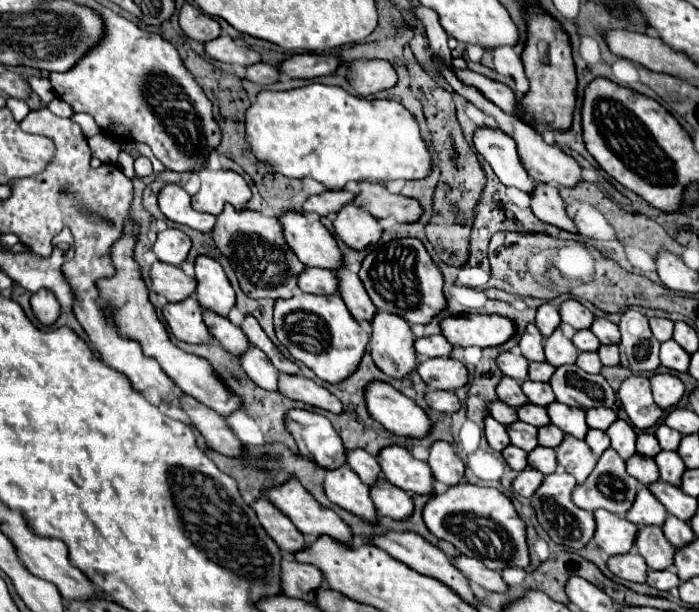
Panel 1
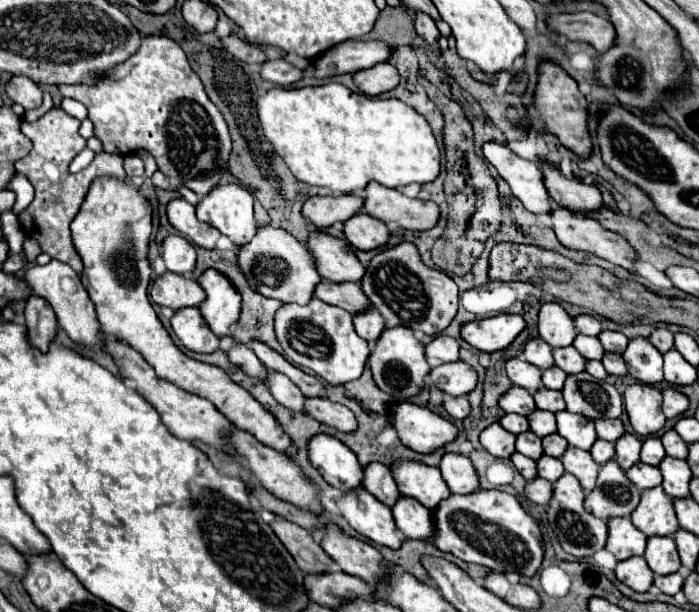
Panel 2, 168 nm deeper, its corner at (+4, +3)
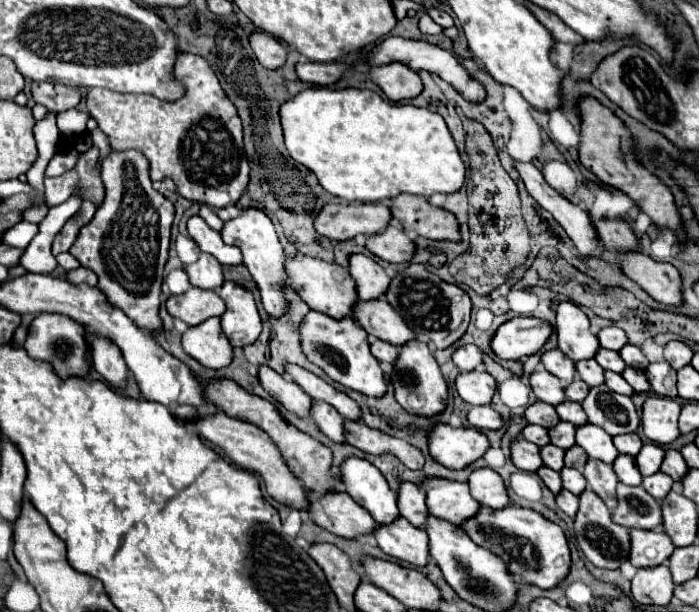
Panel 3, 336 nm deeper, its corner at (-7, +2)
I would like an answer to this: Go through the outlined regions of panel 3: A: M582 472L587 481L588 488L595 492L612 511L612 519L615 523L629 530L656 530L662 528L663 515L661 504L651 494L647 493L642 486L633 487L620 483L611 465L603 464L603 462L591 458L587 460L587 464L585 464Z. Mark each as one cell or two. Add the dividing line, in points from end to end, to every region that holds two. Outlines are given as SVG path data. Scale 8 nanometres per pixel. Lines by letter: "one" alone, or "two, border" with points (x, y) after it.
A: two, border (619, 482), (615, 488), (617, 501), (612, 512)

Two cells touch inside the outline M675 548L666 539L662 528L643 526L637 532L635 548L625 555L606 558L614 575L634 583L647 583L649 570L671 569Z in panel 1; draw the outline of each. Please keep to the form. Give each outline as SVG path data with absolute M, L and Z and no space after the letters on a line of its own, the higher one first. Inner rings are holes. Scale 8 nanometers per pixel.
M640 527L634 549L645 559L649 570L664 571L673 566L676 549L668 542L661 527Z
M633 549L625 555L606 558L608 569L614 575L634 583L647 583L648 564L640 553Z

